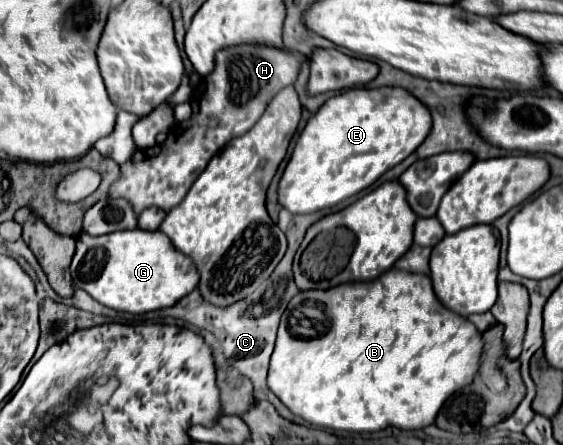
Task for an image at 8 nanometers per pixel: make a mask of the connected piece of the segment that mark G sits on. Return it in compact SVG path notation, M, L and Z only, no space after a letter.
M141 228L105 236L81 234L71 262L71 278L103 306L129 314L145 314L173 306L195 290L199 282L199 274L191 260L177 252L165 234L159 230L145 232Z

